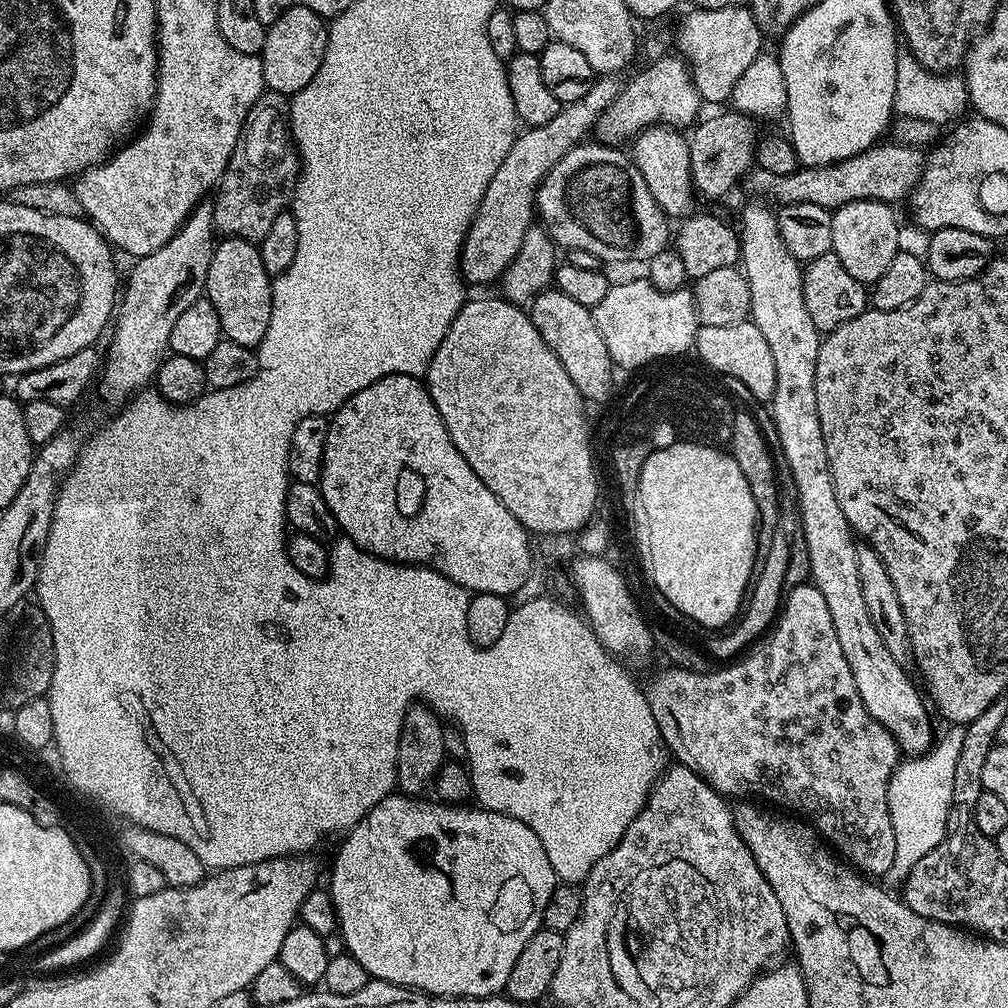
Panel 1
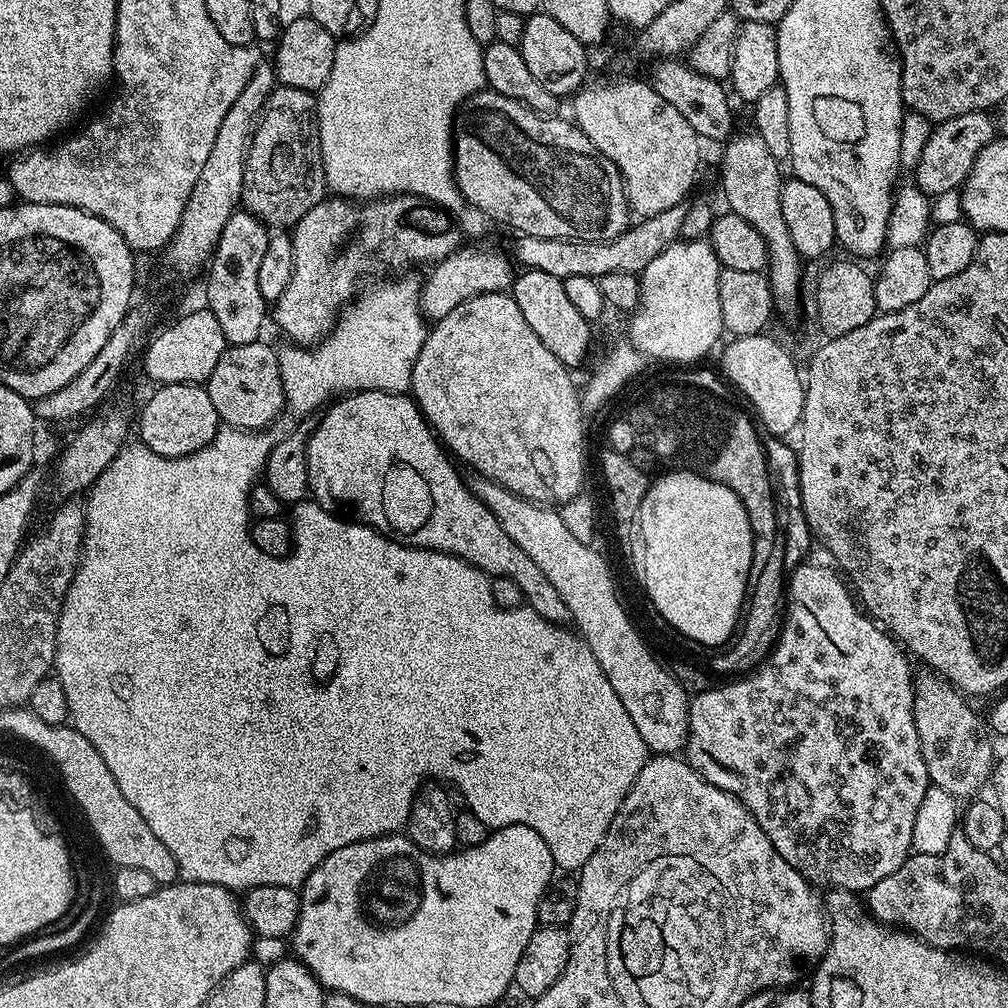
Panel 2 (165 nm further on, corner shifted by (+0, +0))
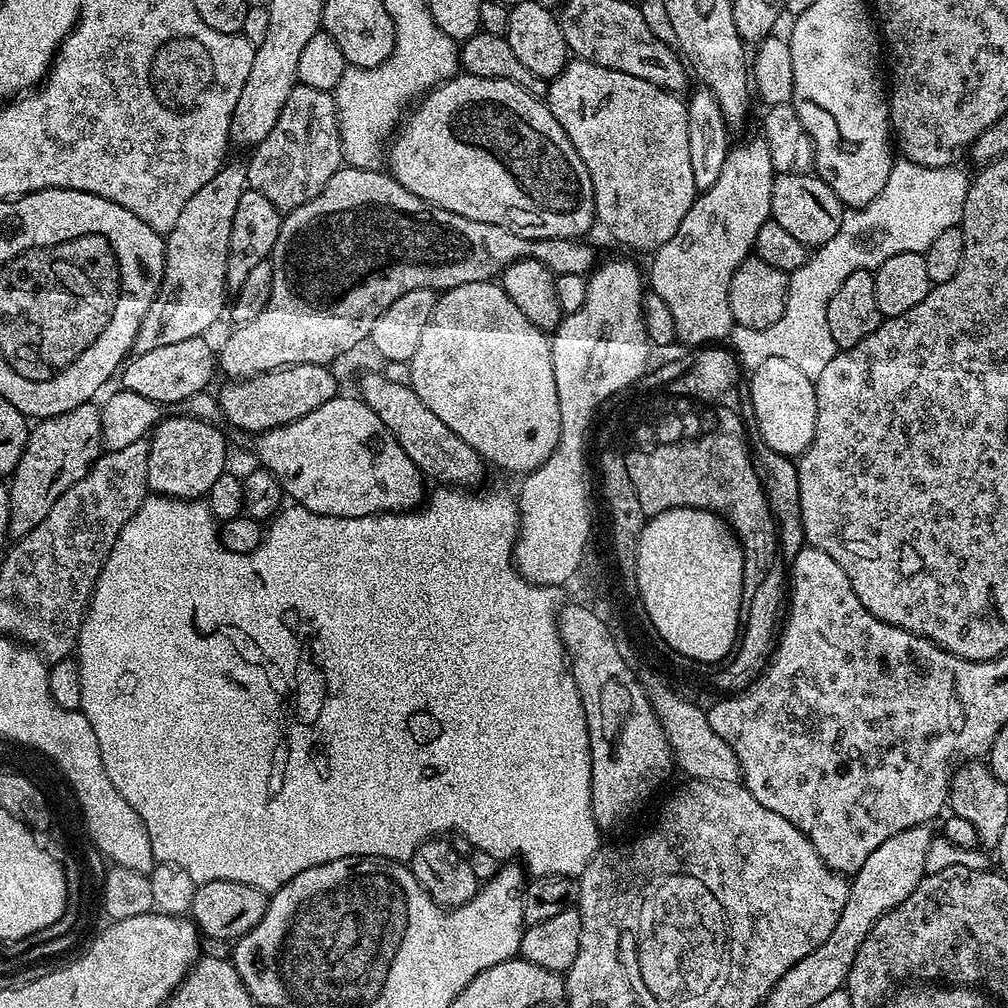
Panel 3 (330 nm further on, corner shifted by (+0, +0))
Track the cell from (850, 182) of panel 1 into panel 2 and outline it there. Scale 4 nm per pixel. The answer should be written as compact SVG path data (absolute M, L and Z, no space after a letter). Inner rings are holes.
M988 112L958 114L958 118L939 121L933 127L926 146L922 146L920 160L914 169L915 187L929 198L957 191L974 166L974 158L978 158L982 149L997 136L997 121Z

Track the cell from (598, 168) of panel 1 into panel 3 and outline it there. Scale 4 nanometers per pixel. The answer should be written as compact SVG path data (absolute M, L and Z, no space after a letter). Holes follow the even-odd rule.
M457 74L451 80L446 80L437 88L433 88L432 91L425 92L423 96L419 97L415 107L407 113L406 119L399 125L395 135L391 137L386 148L386 164L387 160L387 171L390 175L399 184L406 186L406 190L410 190L410 194L418 194L418 198L422 198L427 204L433 204L442 210L450 210L450 214L458 214L462 218L470 218L474 222L490 222L490 226L506 226L506 230L518 234L522 238L572 240L573 238L587 237L584 235L591 230L592 224L594 228L596 220L594 186L590 182L590 170L586 170L586 162L582 162L582 158L578 158L578 150L574 150L574 146L562 130L562 126L558 126L558 118L554 118L547 103L541 97L522 90L522 86L518 86L514 82Z

